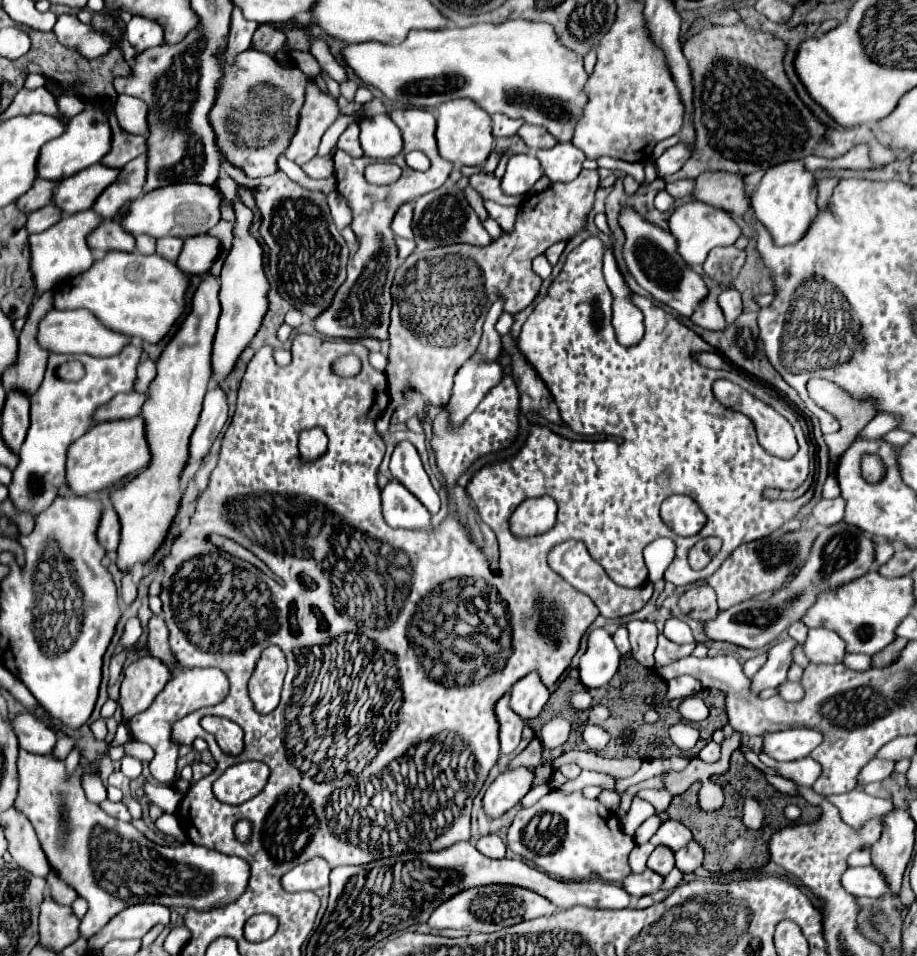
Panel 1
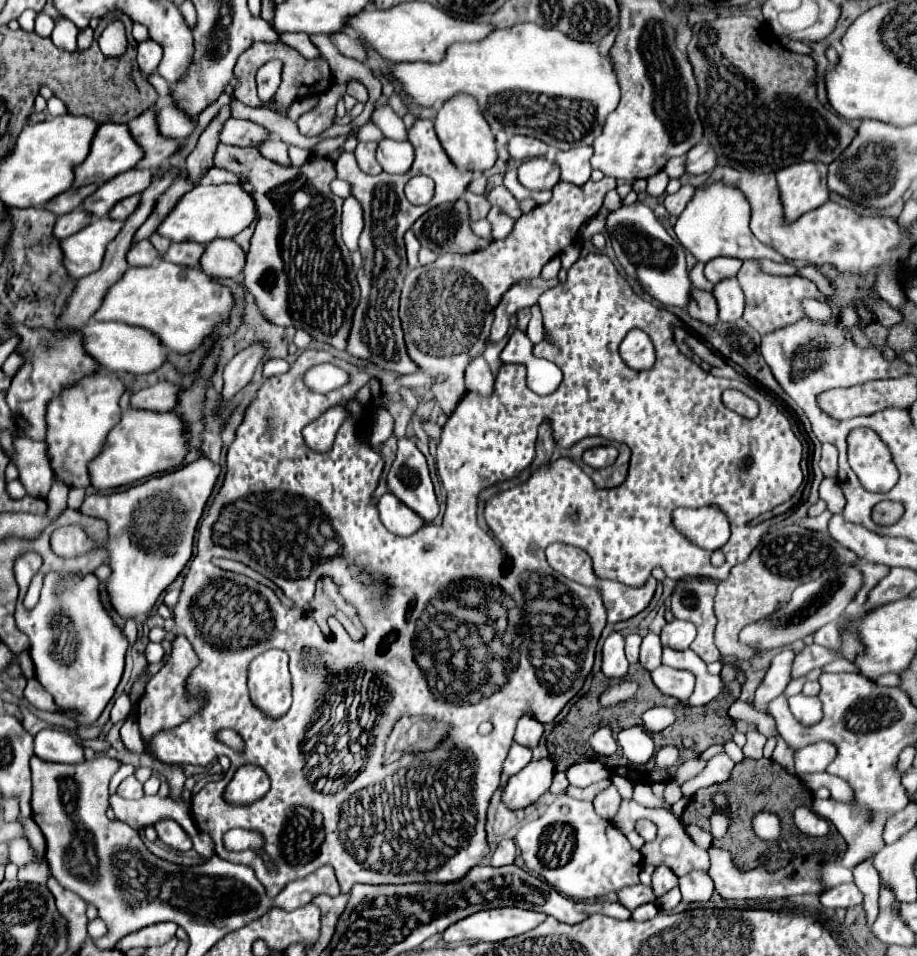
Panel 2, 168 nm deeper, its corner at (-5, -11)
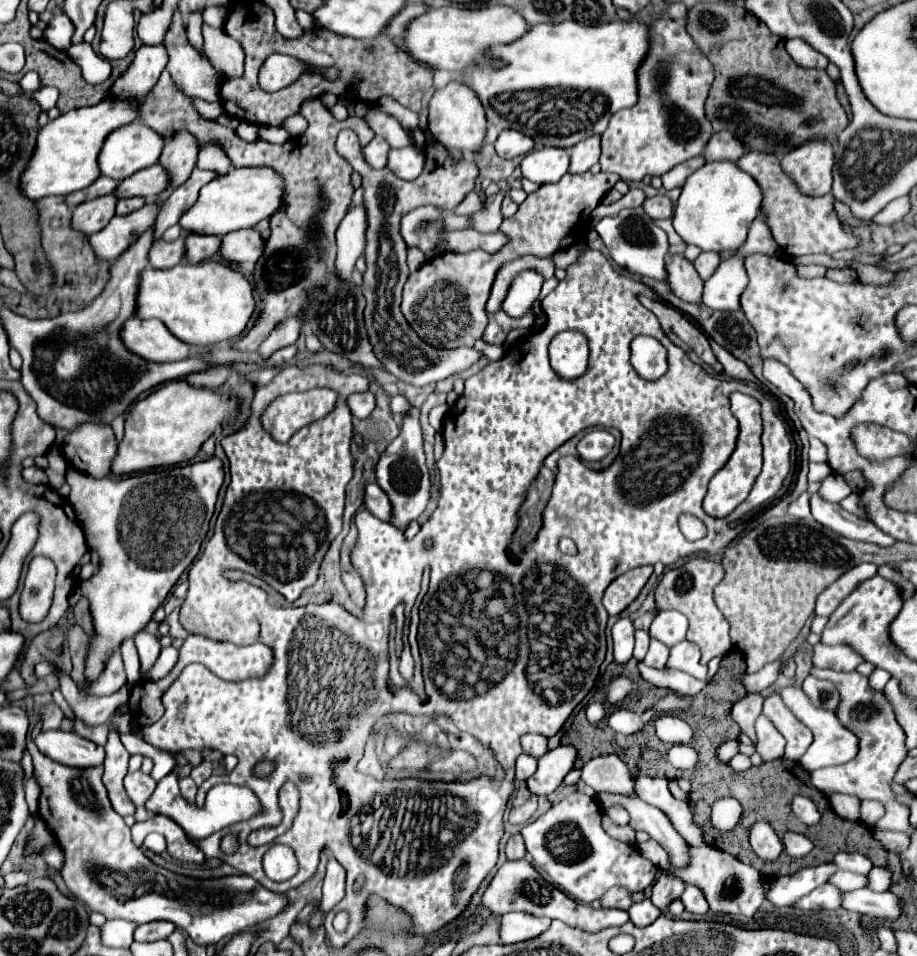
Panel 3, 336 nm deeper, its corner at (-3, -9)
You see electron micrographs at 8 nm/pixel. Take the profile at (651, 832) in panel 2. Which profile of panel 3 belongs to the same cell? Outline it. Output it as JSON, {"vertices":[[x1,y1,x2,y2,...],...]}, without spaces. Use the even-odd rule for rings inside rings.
{"vertices":[[599,793,599,801,603,803,603,807,611,805,611,803,621,803,629,815,631,821,629,825,635,831,647,831,651,835,651,839,655,839,673,859,673,865,683,867,687,865,687,843,685,839,673,829,671,821,667,819,667,815,663,811,659,811,653,805,647,805,645,801,641,801,639,797,627,799,623,795,613,795,613,793]]}

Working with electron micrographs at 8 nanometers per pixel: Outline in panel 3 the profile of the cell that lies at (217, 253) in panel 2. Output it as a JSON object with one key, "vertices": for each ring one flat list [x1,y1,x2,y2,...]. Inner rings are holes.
{"vertices":[[241,229,233,231,231,235,225,235,221,241,219,255,227,263,255,263,259,255,263,255,263,239,253,229]]}

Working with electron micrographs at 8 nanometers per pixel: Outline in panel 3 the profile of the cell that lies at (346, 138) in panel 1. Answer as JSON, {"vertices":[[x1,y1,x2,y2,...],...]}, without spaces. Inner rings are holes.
{"vertices":[[373,137,371,143,367,143,363,149,363,159,373,167,373,169,383,169,387,163,387,151,389,145,383,137]]}

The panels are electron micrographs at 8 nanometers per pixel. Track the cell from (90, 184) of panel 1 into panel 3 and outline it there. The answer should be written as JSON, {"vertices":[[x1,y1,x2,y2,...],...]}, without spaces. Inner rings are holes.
{"vertices":[[151,165,147,169,141,169,139,173,133,173,131,177,123,179,117,189,115,197,125,199,125,197,145,197,151,199,157,193,161,193,169,183,169,177,161,165]]}

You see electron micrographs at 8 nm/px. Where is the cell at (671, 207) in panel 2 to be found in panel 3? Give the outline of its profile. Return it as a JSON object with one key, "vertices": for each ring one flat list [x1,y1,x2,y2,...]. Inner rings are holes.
{"vertices":[[655,195,645,199,643,209,651,215,651,219,671,219,673,217,673,201,665,195]]}

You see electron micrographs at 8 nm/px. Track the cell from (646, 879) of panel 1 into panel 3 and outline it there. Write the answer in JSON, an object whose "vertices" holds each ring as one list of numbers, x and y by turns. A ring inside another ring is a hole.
{"vertices":[[611,887,603,897,601,905,603,907,615,907,615,909,629,909,631,907,631,893,625,887]]}

